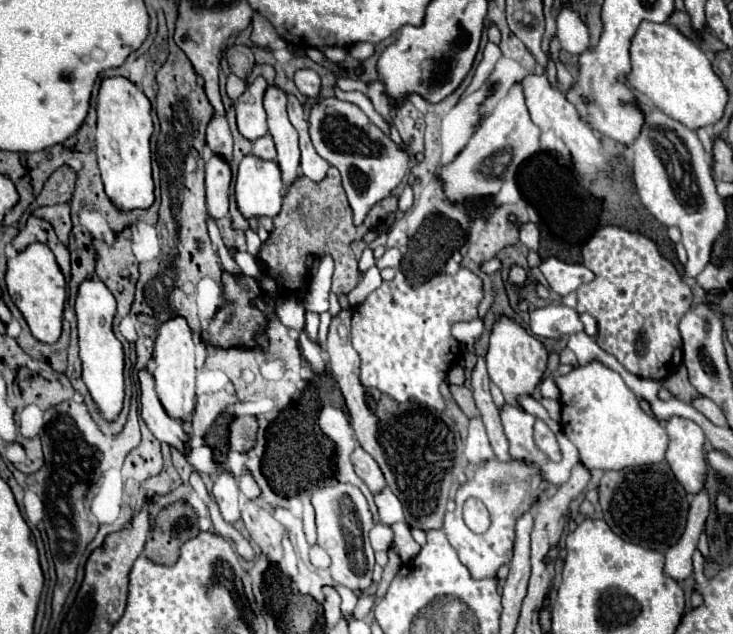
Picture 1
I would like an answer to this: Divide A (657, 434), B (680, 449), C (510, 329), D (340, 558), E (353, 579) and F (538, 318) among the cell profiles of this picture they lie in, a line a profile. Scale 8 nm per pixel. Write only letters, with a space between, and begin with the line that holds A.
A
B
C
D E
F

